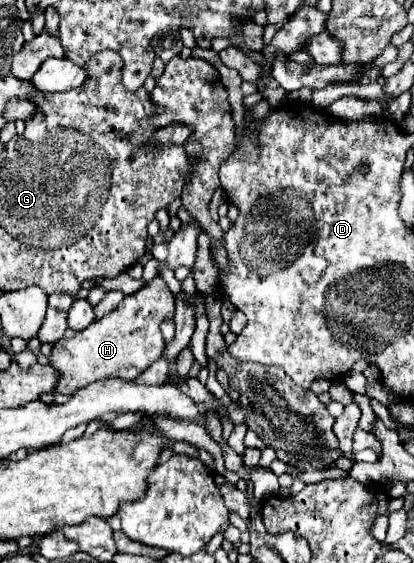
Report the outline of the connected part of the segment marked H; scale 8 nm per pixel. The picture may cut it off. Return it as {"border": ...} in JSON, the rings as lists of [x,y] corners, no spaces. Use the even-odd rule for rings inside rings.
{"border":[[[161,276],[149,280],[141,290],[127,294],[123,302],[95,320],[85,330],[77,332],[71,340],[59,340],[53,348],[51,364],[61,372],[61,384],[55,392],[71,396],[79,388],[105,380],[109,376],[121,376],[123,380],[135,380],[153,362],[163,356],[165,338],[161,334],[161,324],[175,318],[175,296]]]}

